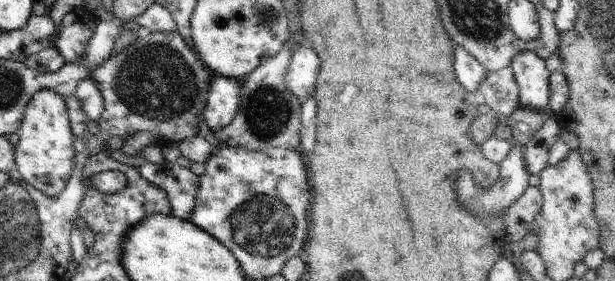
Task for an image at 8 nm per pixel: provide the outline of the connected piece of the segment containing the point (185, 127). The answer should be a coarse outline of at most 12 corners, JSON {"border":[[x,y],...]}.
{"border":[[176,30],[94,77],[105,137],[194,136],[214,76]]}

